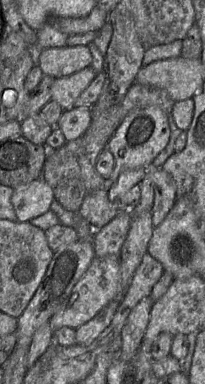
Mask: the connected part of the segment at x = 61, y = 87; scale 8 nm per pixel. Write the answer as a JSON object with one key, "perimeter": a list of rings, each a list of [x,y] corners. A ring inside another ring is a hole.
{"perimeter":[[[88,66],[71,75],[55,78],[51,88],[51,99],[64,111],[72,109],[75,101],[97,74],[92,66]]]}

